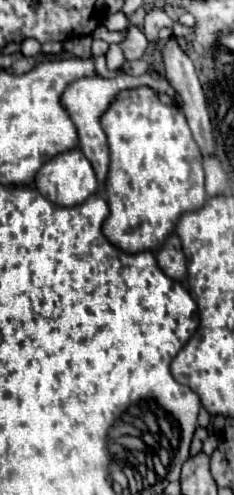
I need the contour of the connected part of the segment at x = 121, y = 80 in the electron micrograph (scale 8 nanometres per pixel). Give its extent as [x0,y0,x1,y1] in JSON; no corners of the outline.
[62,72,176,184]

